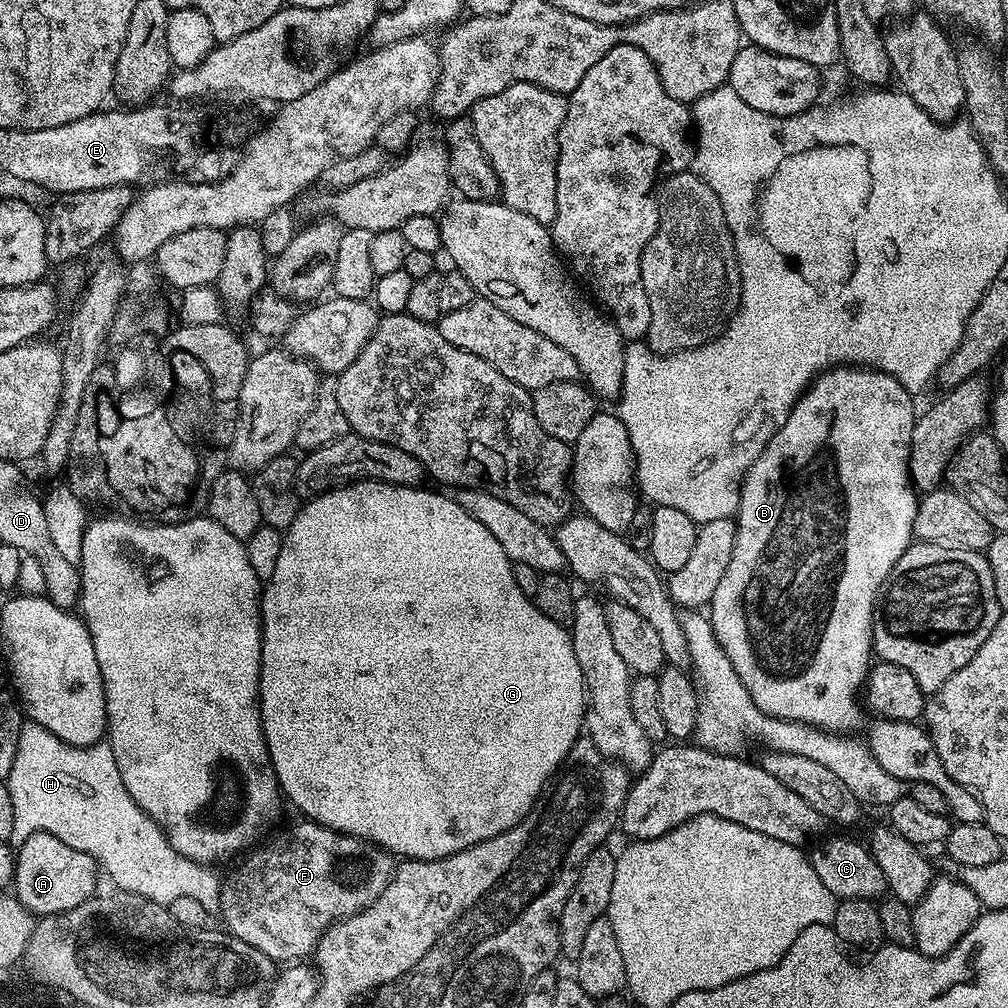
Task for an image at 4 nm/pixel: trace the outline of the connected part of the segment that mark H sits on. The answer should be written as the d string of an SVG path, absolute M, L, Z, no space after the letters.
M31 722L25 723L20 730L14 766L6 783L10 798L14 798L13 845L18 846L26 842L26 838L39 832L52 834L54 838L58 838L58 842L74 846L74 850L89 852L96 859L103 875L105 872L109 881L119 887L121 892L133 892L165 906L174 902L174 898L189 896L198 898L198 902L202 902L202 906L206 906L210 914L219 909L221 877L216 877L209 865L181 856L172 848L167 833L137 806L134 798L130 798L122 782L122 774L118 774L114 750L107 742L94 744L91 748L75 748L73 744L62 742L57 736L50 734L50 730Z

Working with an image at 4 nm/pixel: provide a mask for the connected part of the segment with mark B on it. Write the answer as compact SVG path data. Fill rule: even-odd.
M837 366L827 369L813 379L810 387L797 400L786 422L770 438L770 442L758 454L740 485L740 511L736 513L736 541L734 554L730 554L730 566L714 590L710 605L710 619L714 634L727 652L732 665L738 670L742 684L750 690L760 710L783 720L797 720L813 724L815 728L829 731L848 730L856 716L856 702L852 695L856 687L865 683L870 671L872 647L872 611L876 609L876 598L887 580L890 570L902 558L902 554L913 543L912 523L916 517L917 493L909 481L908 451L911 431L914 430L918 409L912 405L913 393L907 392L890 374L863 366Z

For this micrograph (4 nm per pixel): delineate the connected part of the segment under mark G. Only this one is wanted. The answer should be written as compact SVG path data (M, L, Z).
M357 480L345 483L330 492L322 492L319 496L311 497L301 507L294 522L284 532L282 554L278 554L278 563L274 574L263 585L260 598L260 626L262 638L262 654L260 655L260 721L264 727L264 741L272 759L272 768L276 772L276 783L283 795L307 819L314 820L324 828L332 828L336 832L343 832L345 836L357 836L363 840L371 840L381 848L400 858L409 860L437 860L446 858L450 854L458 854L478 842L486 842L514 826L518 826L530 814L536 805L536 799L544 791L546 785L556 775L563 765L566 754L574 746L574 742L581 739L582 729L586 724L586 689L582 666L578 666L578 658L574 658L572 633L563 628L558 622L550 622L542 610L526 594L518 588L514 580L513 562L502 550L501 544L492 537L490 530L482 526L475 518L470 518L462 506L451 496L443 496L440 492L427 492L424 486L403 488L397 484L384 484L381 480Z

